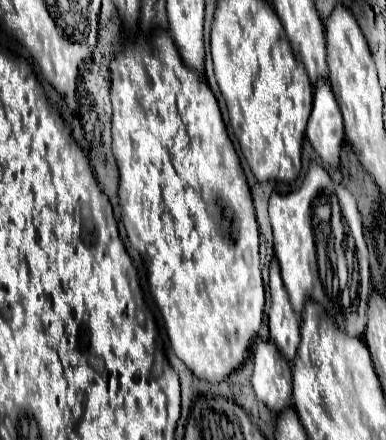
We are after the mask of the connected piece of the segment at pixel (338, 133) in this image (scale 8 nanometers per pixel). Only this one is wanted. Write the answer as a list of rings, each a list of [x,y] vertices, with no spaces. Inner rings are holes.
[[[326,79],[314,87],[314,107],[306,125],[306,139],[328,167],[338,167],[344,143],[344,125]]]

